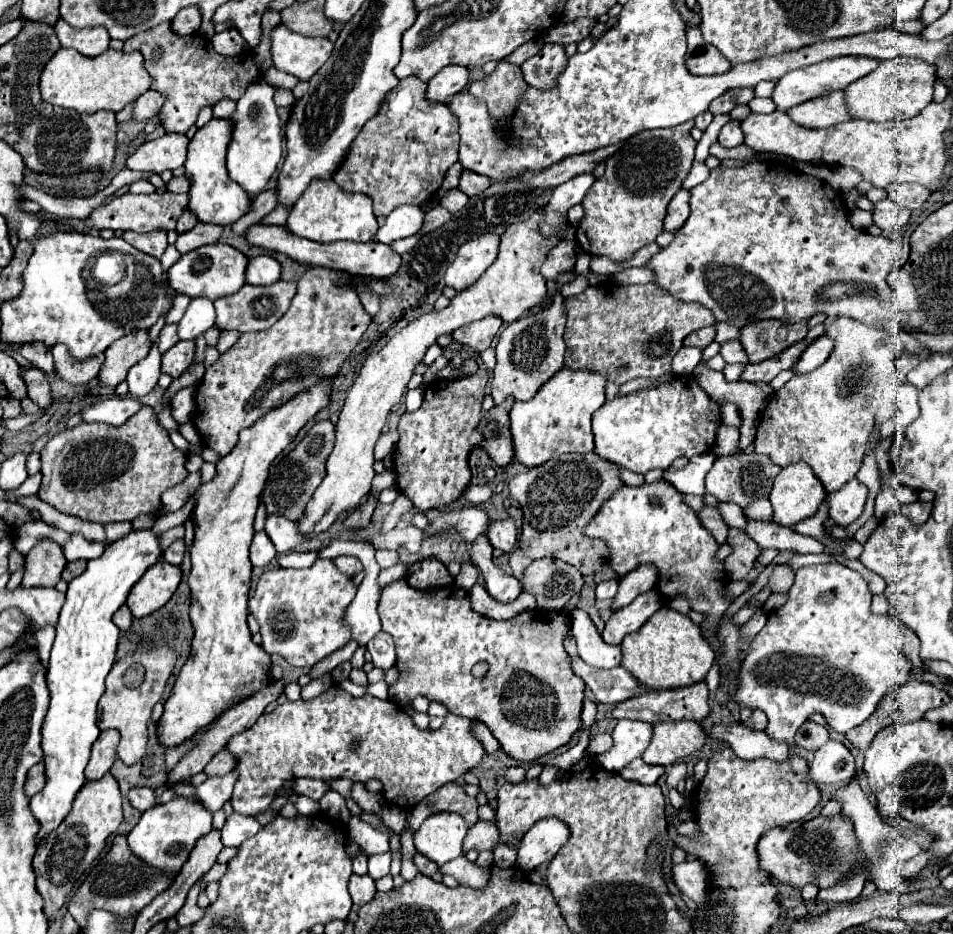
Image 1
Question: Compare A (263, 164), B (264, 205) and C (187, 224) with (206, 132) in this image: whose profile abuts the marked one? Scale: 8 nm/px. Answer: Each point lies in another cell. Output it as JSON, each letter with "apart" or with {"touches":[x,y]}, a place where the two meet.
{"A":{"touches":[226,163]},"B":{"touches":[245,214]},"C":{"touches":[193,213]}}

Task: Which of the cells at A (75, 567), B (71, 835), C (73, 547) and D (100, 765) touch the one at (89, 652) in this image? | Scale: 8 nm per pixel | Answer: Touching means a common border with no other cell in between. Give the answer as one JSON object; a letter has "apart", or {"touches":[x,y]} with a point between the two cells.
{"A":{"touches":[80,573]},"B":{"touches":[64,817]},"C":{"touches":[100,555]},"D":{"touches":[89,756]}}

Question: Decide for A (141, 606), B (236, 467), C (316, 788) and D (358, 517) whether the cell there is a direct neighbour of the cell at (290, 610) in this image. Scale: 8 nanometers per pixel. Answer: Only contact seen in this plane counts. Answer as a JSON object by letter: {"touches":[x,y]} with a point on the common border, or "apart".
{"A":"apart","B":{"touches":[246,602]},"C":"apart","D":"apart"}

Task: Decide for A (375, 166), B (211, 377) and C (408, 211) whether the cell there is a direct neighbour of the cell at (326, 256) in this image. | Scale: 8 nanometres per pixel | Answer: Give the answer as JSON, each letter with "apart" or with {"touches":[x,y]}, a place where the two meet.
{"A":"apart","B":{"touches":[332,269]},"C":{"touches":[382,243]}}

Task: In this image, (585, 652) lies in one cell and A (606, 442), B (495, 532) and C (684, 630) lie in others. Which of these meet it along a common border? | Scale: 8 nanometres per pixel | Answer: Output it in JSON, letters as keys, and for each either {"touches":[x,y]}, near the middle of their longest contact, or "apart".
{"A":"apart","B":"apart","C":{"touches":[621,653]}}

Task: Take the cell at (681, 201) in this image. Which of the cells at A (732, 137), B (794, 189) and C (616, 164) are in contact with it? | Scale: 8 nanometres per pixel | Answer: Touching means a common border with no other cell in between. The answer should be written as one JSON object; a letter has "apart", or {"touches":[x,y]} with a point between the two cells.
{"A":"apart","B":{"touches":[690,210]},"C":{"touches":[666,209]}}

